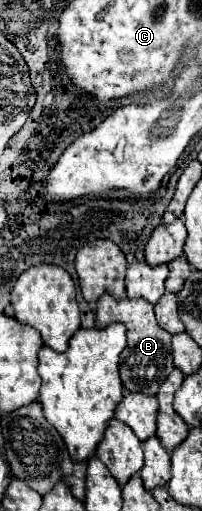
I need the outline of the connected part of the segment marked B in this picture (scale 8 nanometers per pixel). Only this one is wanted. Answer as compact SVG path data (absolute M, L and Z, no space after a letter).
M103 294L97 302L97 328L105 328L111 322L123 322L127 326L127 346L121 354L119 362L119 372L121 372L121 382L125 388L131 392L147 392L151 396L157 394L159 384L169 376L173 370L173 360L171 360L171 334L165 332L153 314L153 304L141 298L113 298L111 294Z

